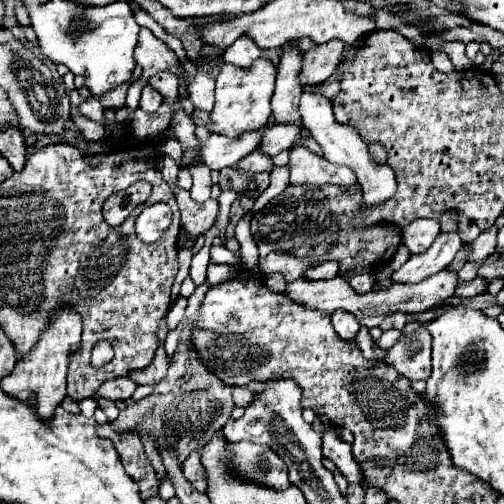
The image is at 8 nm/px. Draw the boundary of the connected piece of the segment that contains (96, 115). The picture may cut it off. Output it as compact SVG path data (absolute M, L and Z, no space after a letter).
M87 99L87 101L83 101L79 107L79 113L83 115L83 117L87 117L87 119L91 119L91 121L97 121L97 123L103 123L103 111L105 111L105 107L99 103L99 99Z

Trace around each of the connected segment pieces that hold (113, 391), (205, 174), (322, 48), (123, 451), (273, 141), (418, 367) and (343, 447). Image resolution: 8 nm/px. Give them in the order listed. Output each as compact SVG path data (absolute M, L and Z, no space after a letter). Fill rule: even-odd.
M123 377L123 379L111 379L107 383L103 383L103 387L99 387L99 391L95 393L95 397L105 397L105 399L111 399L111 401L117 401L117 399L129 399L135 391L137 383L131 381L129 377Z
M195 159L195 167L189 167L189 173L193 177L193 187L191 187L191 197L197 203L203 203L209 199L211 193L211 177L209 177L209 167L203 167L199 159Z
M331 39L323 45L313 45L303 55L303 71L299 75L299 81L303 85L323 83L333 75L337 65L343 61L345 55L345 43L341 39Z
M113 423L99 425L97 435L113 441L113 445L125 465L125 471L139 483L141 497L149 499L149 497L157 495L159 479L157 479L157 473L155 473L151 461L147 459L147 455L143 451L143 443L141 443L139 435L135 431L115 431Z
M279 123L263 133L263 141L259 149L267 155L277 155L283 149L293 147L299 137L301 137L301 127L295 127L295 123L285 123L285 125Z
M421 329L413 335L401 335L399 343L389 349L385 361L411 381L427 379L431 375L431 335L429 331Z
M327 431L325 435L323 435L323 455L325 457L329 457L335 465L337 465L337 469L347 477L347 481L349 483L357 483L357 485L361 485L361 469L359 469L359 465L355 463L355 459L353 459L353 455L351 455L351 445L349 443L345 443L341 437L339 437L339 433L337 431Z

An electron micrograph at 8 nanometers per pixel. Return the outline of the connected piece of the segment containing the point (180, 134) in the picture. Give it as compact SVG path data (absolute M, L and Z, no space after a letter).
M177 109L173 113L171 129L173 129L173 135L177 137L177 141L181 143L183 151L189 151L191 147L199 147L201 141L195 137L195 123L193 123L191 117L185 115L183 109Z

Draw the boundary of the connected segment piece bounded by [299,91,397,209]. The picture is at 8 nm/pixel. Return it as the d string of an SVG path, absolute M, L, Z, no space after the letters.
M305 91L301 95L299 113L301 113L303 127L321 145L325 159L329 163L339 163L339 165L351 167L351 171L355 171L357 183L361 185L361 191L363 191L363 203L365 203L367 209L377 207L377 205L385 203L391 195L395 195L397 181L395 181L395 173L391 171L391 167L387 163L381 165L381 163L373 161L373 157L369 153L369 143L365 139L361 139L359 131L355 131L355 127L341 125L339 121L335 121L335 117L333 117L333 103L327 97L323 97L319 93L307 93Z

